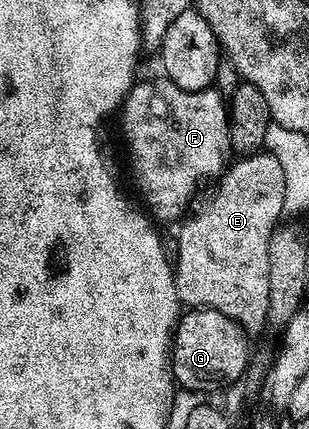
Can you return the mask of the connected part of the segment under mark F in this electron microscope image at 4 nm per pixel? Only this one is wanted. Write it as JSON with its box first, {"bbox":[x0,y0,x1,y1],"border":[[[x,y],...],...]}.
{"bbox":[124,82,230,221],"border":[[[163,82],[156,88],[156,104],[168,112],[156,112],[152,116],[152,88],[148,84],[137,83],[128,91],[124,99],[124,132],[132,136],[132,145],[128,148],[128,156],[132,159],[132,172],[136,175],[136,184],[148,203],[147,211],[160,220],[179,221],[185,215],[184,207],[188,199],[196,192],[200,180],[219,177],[225,171],[230,157],[229,105],[225,97],[215,87],[203,88],[197,92],[182,90],[177,84]]]}

